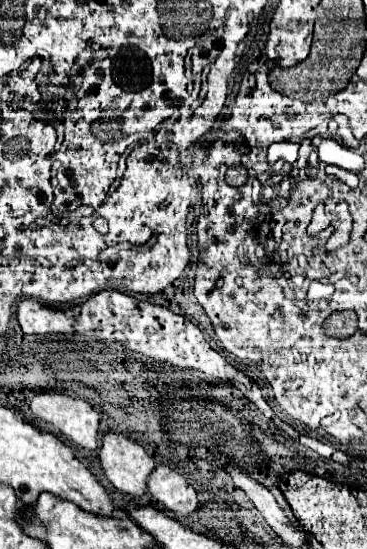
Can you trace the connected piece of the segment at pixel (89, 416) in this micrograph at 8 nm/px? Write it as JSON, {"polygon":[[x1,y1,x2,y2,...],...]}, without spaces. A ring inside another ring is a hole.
{"polygon":[[39,393,31,399,31,411,85,449,97,449,99,413,85,399,59,393]]}

